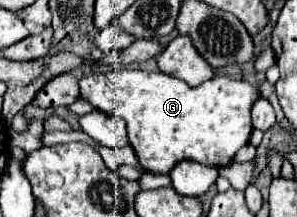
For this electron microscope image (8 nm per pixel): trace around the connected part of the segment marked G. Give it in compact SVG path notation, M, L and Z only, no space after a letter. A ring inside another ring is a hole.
M117 69L107 73L91 73L79 79L81 97L89 99L99 111L125 119L131 147L135 149L141 167L149 173L169 173L177 161L191 159L207 167L225 167L231 163L233 155L249 141L251 135L251 107L259 97L259 91L247 81L229 79L225 75L215 75L213 79L201 83L199 87L189 87L185 81L169 77L161 71L141 71L141 69Z

